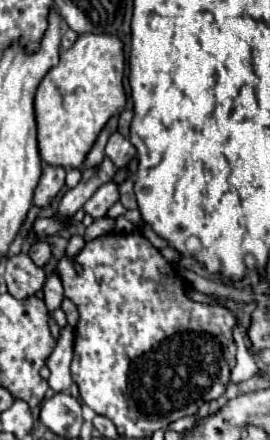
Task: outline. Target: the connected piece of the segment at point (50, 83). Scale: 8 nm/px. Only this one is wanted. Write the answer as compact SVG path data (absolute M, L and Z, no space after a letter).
M82 33L70 49L60 53L60 63L46 73L34 99L38 149L44 163L62 167L80 167L84 163L102 127L126 105L122 77L124 51L118 37Z

